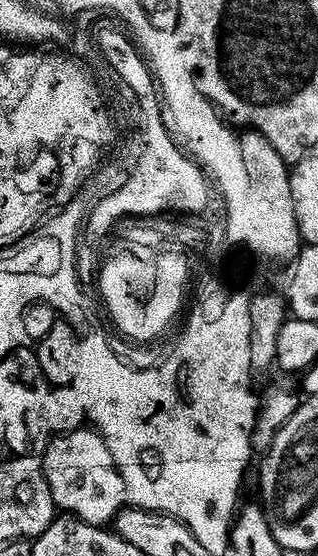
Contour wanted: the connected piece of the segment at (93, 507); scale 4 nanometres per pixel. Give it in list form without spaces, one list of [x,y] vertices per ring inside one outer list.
[[[93,429],[88,430],[58,433],[46,445],[45,455],[40,456],[41,468],[58,512],[68,513],[84,523],[105,525],[109,518],[112,520],[122,510],[121,502],[126,502],[127,492],[113,460],[112,446],[104,435]]]

